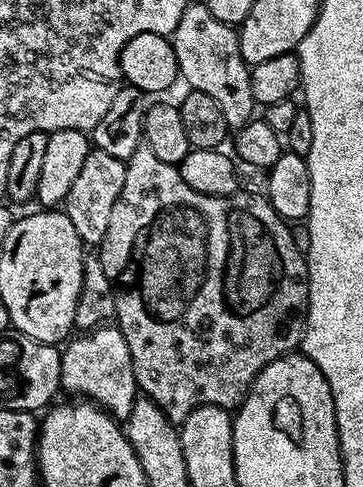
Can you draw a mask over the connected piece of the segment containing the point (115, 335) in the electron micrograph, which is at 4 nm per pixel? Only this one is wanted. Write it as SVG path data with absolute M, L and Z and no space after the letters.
M102 326L77 335L61 348L62 389L66 393L74 392L77 395L74 397L84 398L109 413L114 420L124 422L139 399L131 350L127 350L127 338L123 338L120 328L116 326Z

